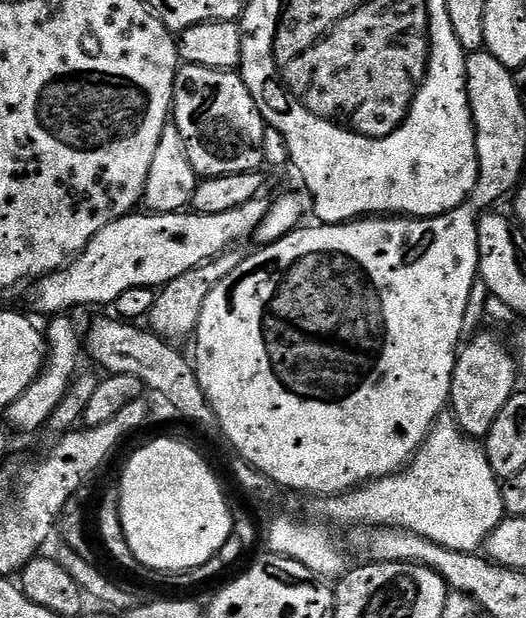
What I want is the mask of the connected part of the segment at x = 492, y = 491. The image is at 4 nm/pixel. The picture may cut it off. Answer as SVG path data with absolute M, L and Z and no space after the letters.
M444 415L437 420L428 437L420 444L420 449L411 461L390 477L380 477L370 481L351 493L342 493L327 498L323 502L324 513L336 525L352 525L351 527L371 527L373 529L405 529L414 531L414 535L422 535L442 547L450 547L450 551L476 553L485 548L488 537L504 520L506 514L502 503L502 481L490 467L484 446L461 431L451 416Z

